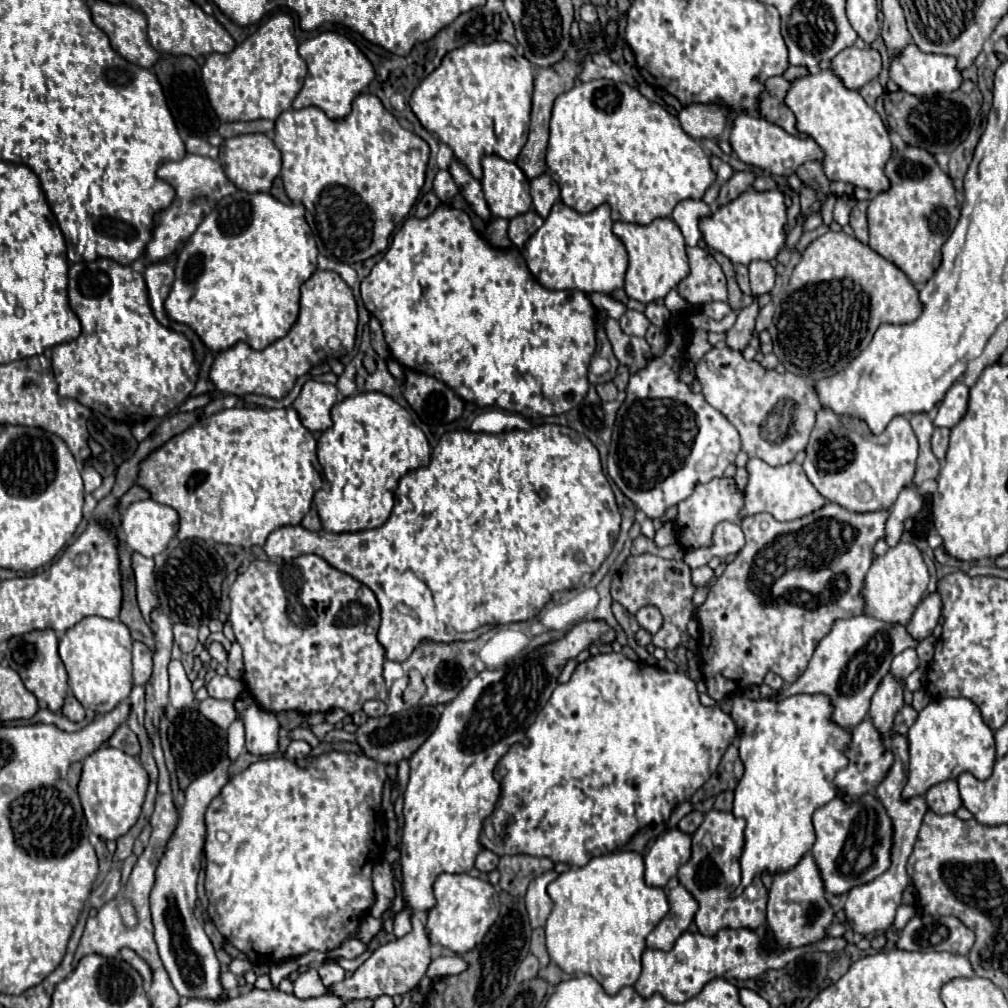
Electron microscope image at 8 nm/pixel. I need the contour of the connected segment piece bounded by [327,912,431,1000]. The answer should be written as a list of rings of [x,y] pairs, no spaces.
[[[423,912],[413,916],[413,930],[405,934],[403,938],[397,938],[395,942],[387,942],[379,946],[355,972],[351,978],[341,980],[339,984],[333,984],[327,988],[327,994],[339,996],[341,1000],[355,1000],[355,998],[379,998],[383,994],[395,996],[395,994],[407,994],[413,988],[417,988],[419,980],[425,976],[427,966],[431,964],[431,940],[427,936],[425,928],[426,916]]]

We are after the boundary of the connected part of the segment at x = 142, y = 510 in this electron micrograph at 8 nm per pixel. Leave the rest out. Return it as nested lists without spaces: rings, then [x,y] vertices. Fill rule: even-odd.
[[[155,500],[133,502],[121,514],[121,530],[127,546],[147,558],[167,550],[179,530],[179,514]]]

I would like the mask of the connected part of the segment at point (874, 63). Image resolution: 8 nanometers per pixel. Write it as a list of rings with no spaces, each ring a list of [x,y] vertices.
[[[849,46],[845,48],[843,52],[839,52],[833,60],[831,60],[831,66],[833,66],[833,72],[843,80],[843,84],[851,90],[859,90],[863,84],[875,80],[881,72],[881,54],[873,48],[855,48],[855,46]]]

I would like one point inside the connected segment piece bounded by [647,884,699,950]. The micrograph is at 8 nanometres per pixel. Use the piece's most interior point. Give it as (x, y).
(683, 907)

